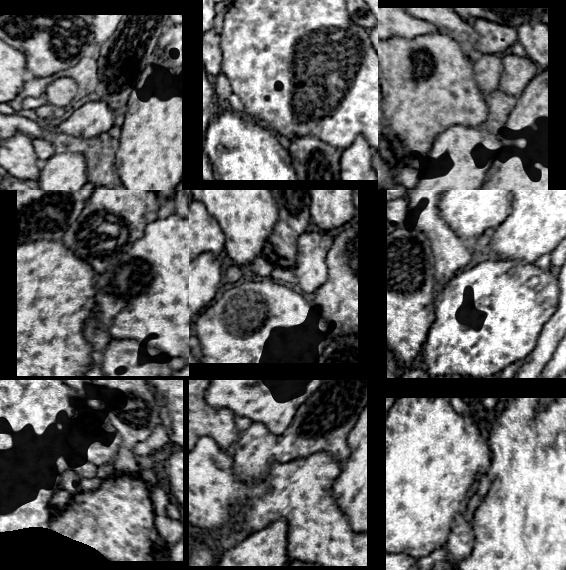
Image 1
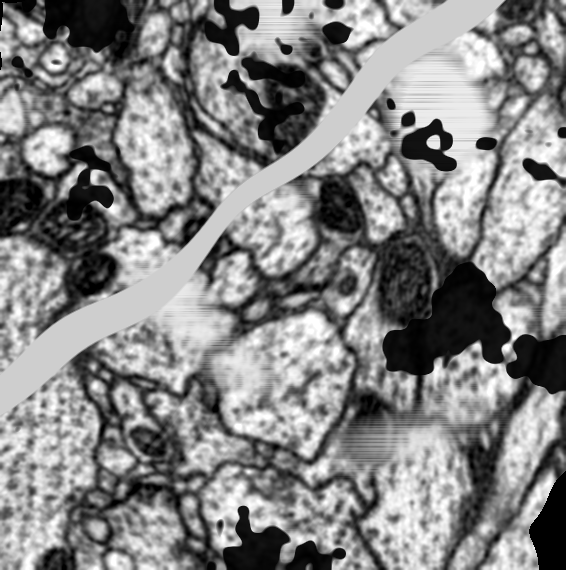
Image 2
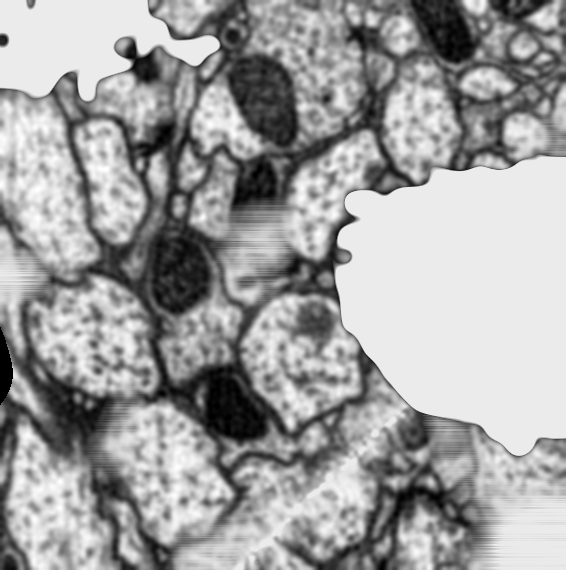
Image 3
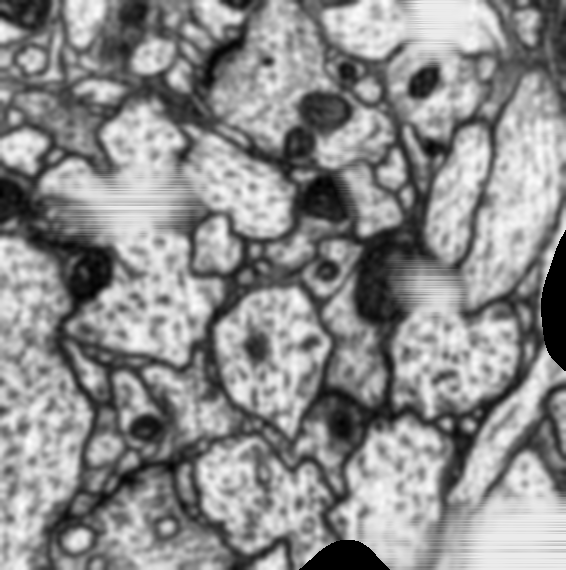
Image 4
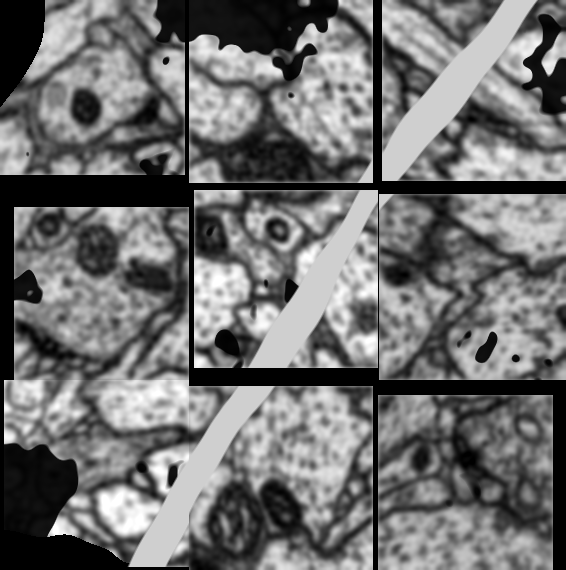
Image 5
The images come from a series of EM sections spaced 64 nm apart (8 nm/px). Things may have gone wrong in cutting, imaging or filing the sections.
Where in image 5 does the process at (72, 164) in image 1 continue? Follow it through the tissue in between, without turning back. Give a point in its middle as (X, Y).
(131, 510)

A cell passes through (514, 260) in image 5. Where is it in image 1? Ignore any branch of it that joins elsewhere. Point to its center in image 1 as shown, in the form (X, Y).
(325, 418)

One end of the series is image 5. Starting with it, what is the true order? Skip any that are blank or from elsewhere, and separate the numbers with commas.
5, 4, 2, 3, 1

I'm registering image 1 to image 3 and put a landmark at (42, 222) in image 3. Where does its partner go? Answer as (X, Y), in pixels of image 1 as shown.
(550, 219)

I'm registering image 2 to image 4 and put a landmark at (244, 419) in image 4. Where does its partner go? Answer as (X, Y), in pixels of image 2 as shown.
(253, 449)

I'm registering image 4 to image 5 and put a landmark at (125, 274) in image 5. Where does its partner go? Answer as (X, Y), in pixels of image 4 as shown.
(302, 129)

